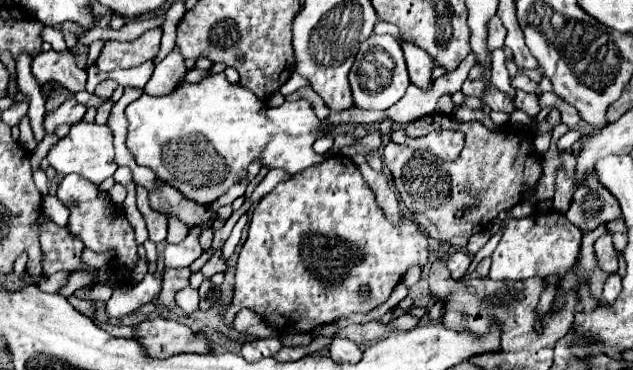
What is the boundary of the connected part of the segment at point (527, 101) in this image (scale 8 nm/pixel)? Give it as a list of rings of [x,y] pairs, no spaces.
[[[516,91],[516,99],[514,99],[516,109],[524,111],[532,121],[536,119],[536,115],[540,113],[540,105],[538,105],[538,95],[534,93],[524,93],[524,91]]]

